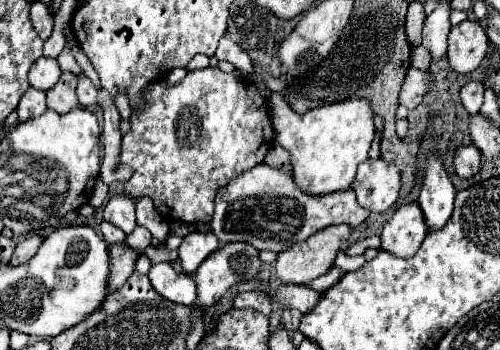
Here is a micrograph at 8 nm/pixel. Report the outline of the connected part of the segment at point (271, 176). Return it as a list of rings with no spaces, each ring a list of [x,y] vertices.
[[[259,163],[257,167],[237,175],[237,179],[231,179],[229,185],[217,193],[215,215],[207,225],[213,229],[221,243],[243,241],[251,243],[257,249],[281,253],[329,225],[347,223],[351,227],[357,227],[369,217],[369,213],[371,211],[365,211],[357,203],[353,189],[317,197],[305,195],[305,191],[297,187],[291,171]]]

